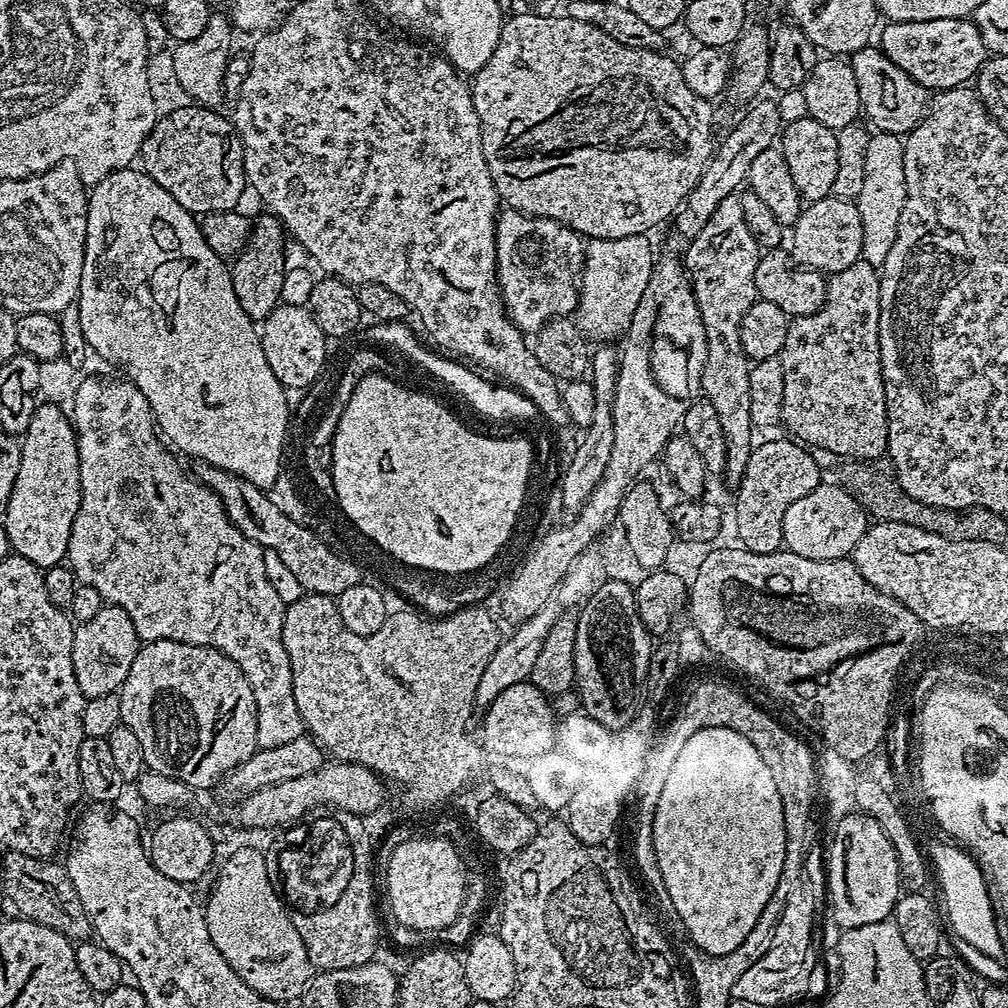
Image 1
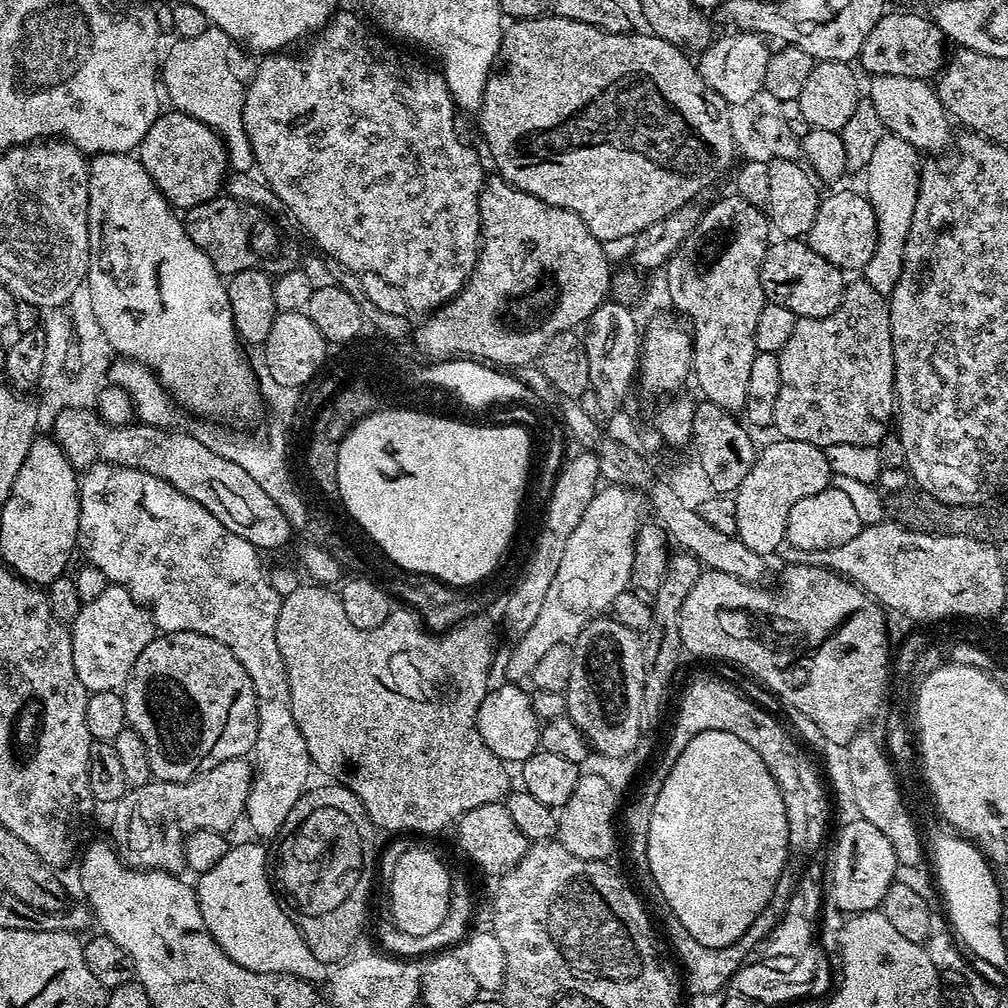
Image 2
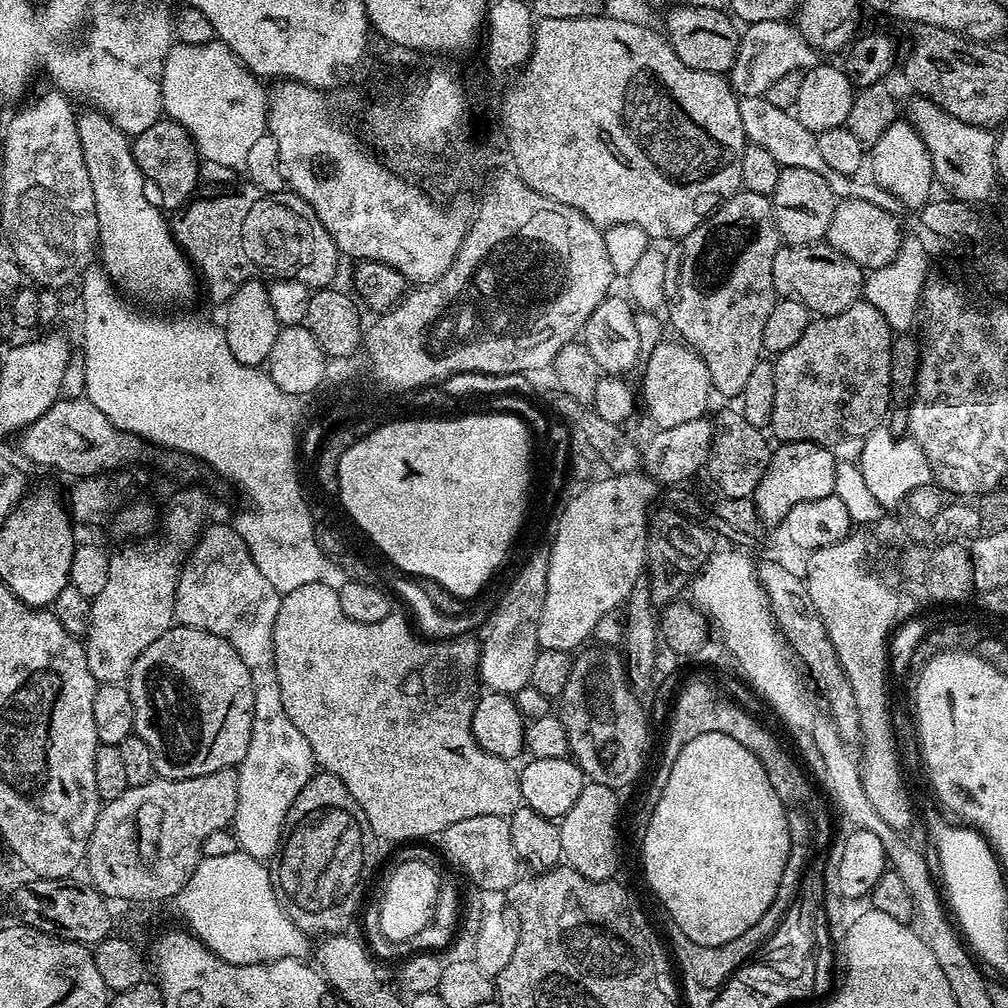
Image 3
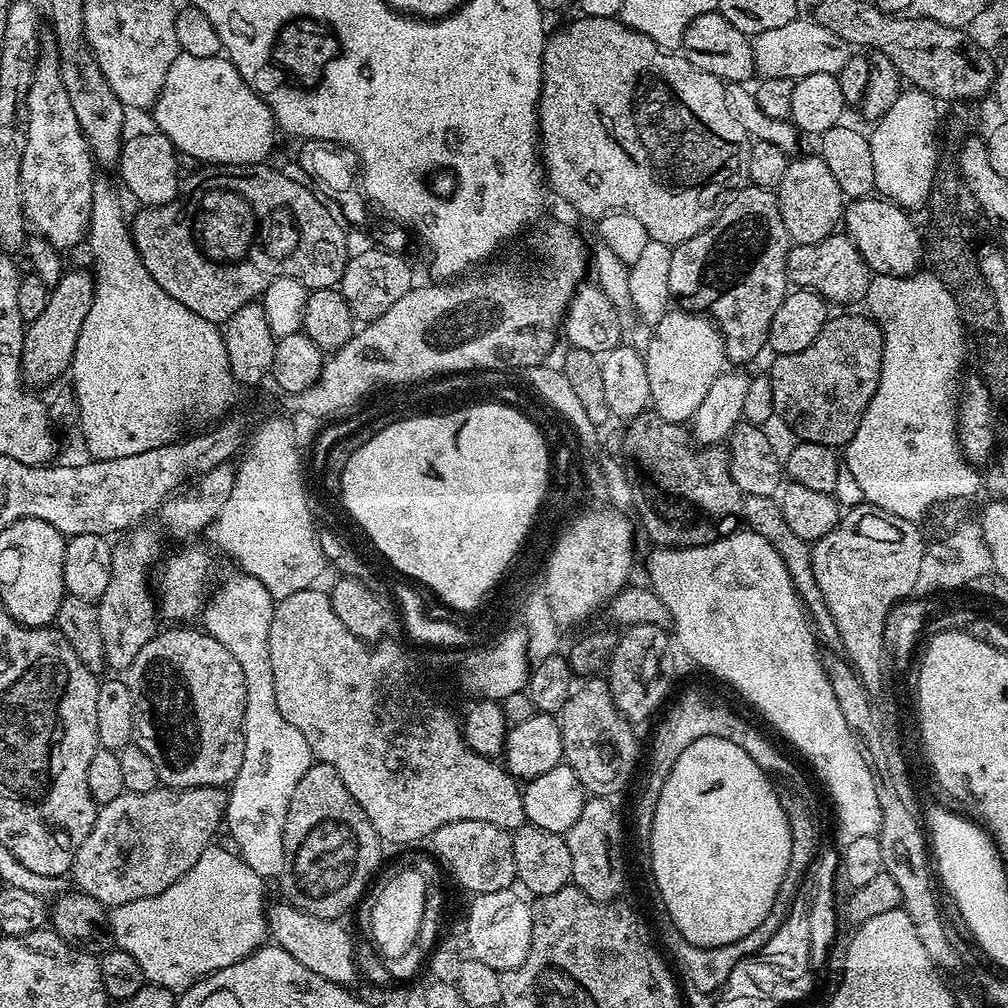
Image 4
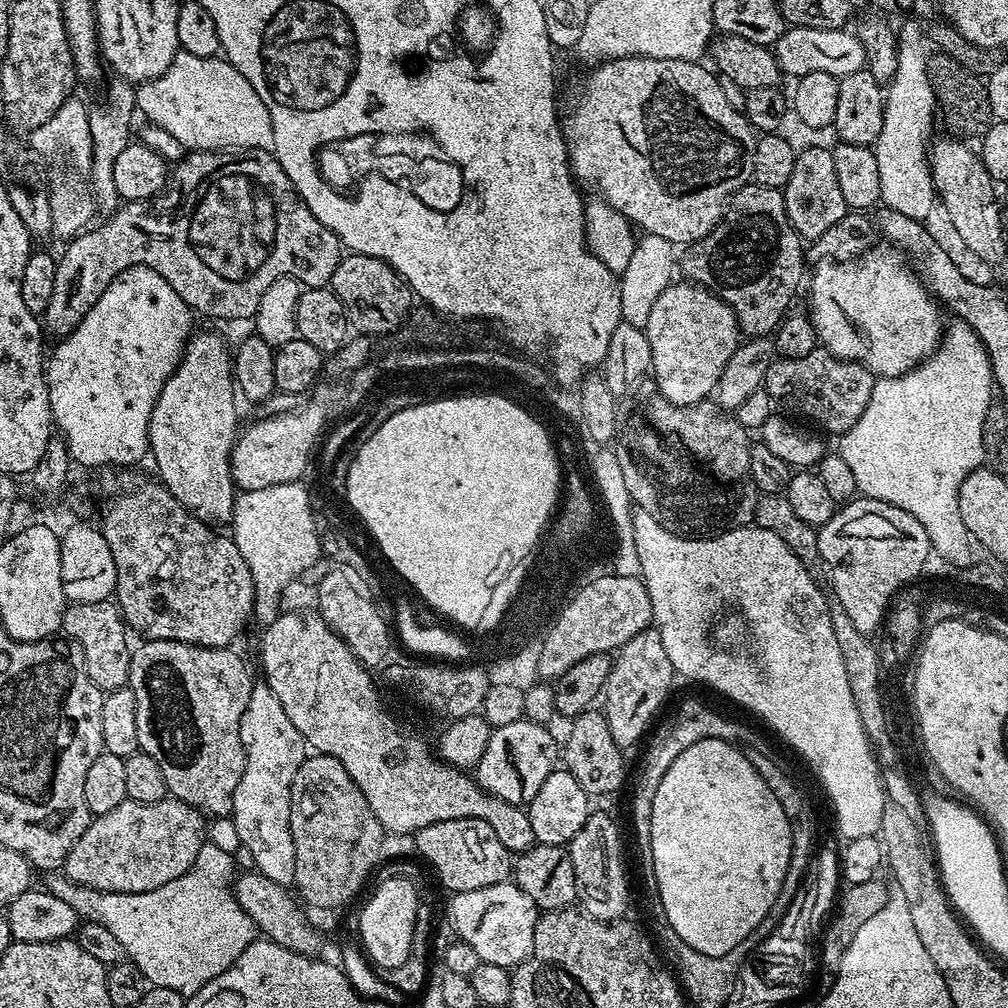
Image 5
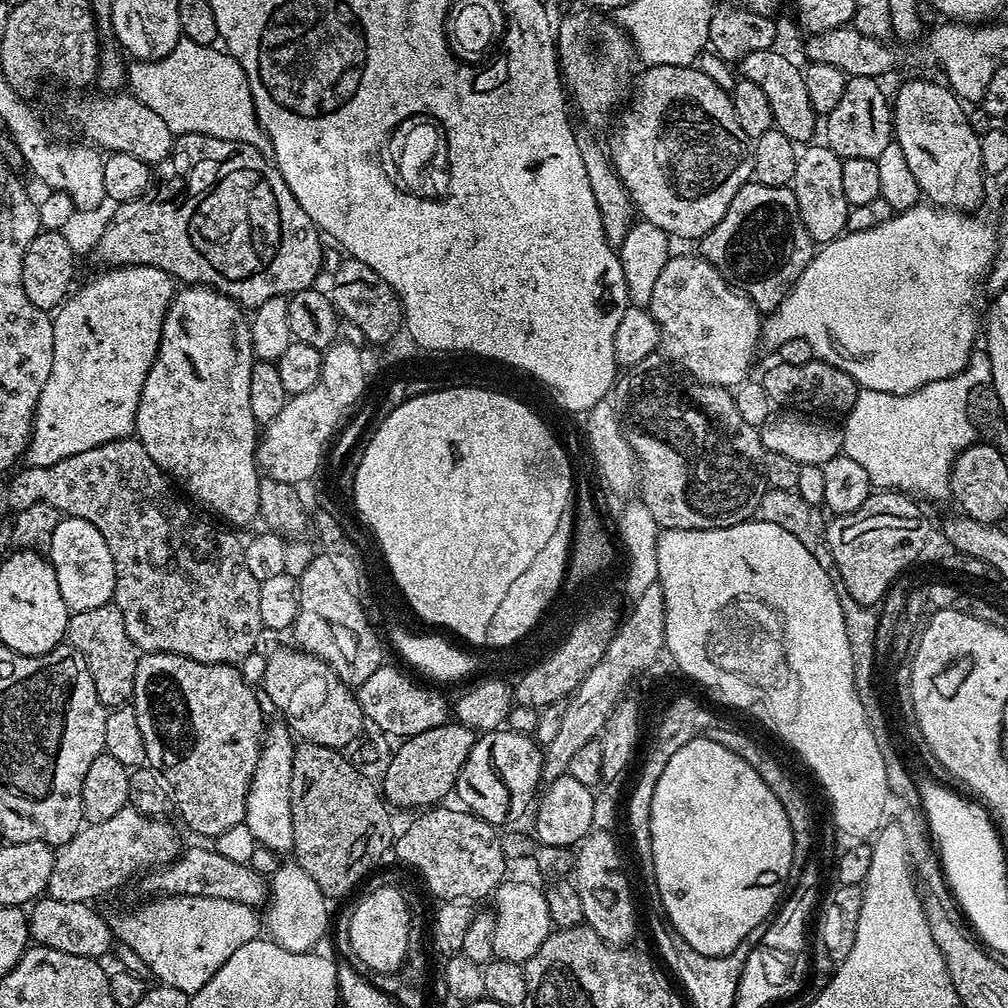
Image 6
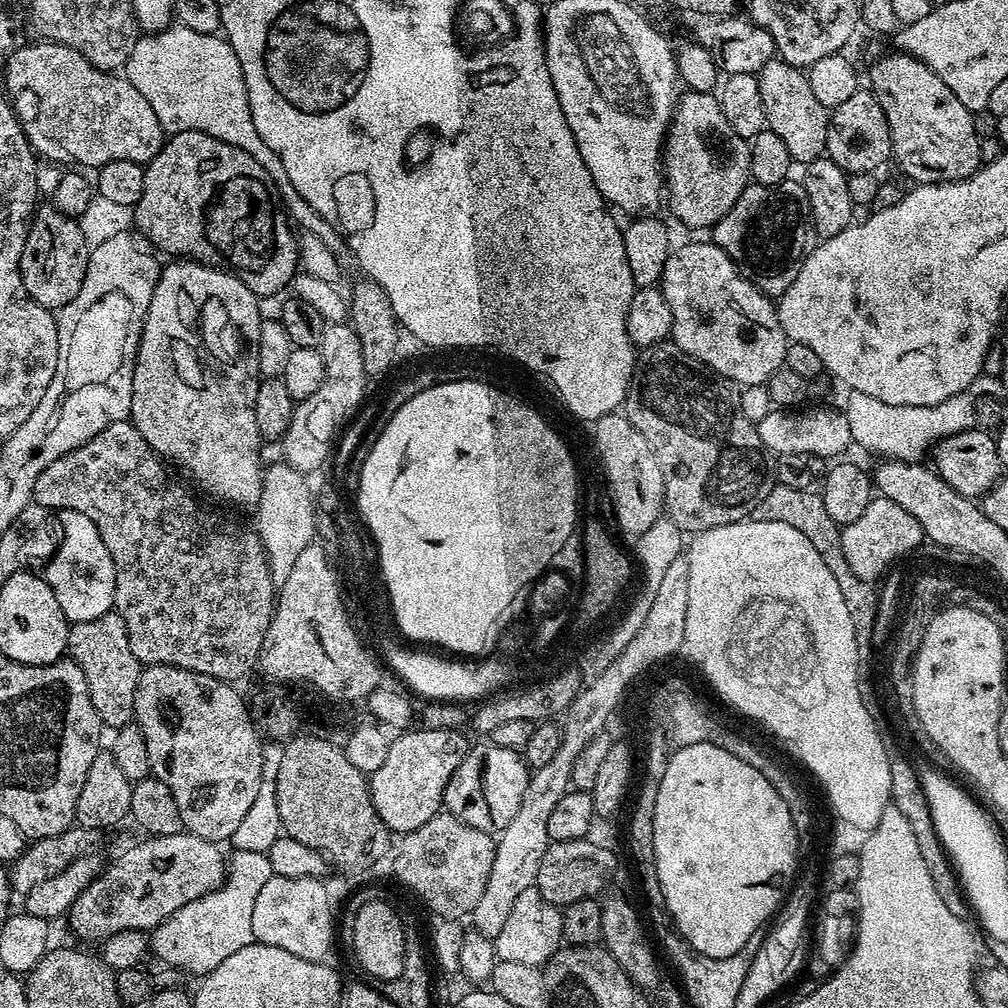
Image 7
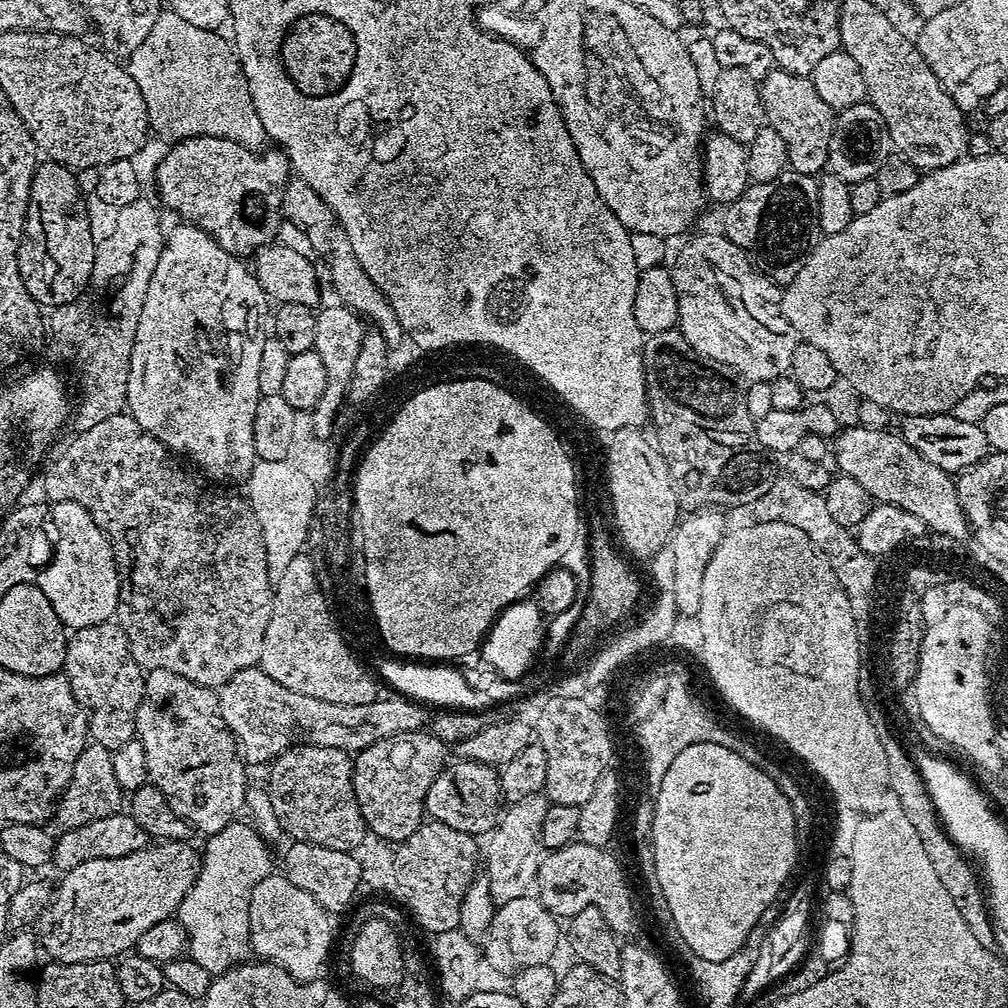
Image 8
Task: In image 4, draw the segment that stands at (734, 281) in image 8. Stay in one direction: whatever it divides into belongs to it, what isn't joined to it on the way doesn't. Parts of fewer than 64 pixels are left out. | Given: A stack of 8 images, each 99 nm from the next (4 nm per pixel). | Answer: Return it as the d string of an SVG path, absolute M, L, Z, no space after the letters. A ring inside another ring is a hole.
M669 310L664 313L657 324L651 325L652 337L648 340L648 349L643 349L642 355L646 368L646 378L649 379L649 398L656 415L666 422L684 424L691 421L692 415L702 406L702 398L714 386L714 378L718 378L726 364L724 355L724 340L720 330L707 316L691 310Z

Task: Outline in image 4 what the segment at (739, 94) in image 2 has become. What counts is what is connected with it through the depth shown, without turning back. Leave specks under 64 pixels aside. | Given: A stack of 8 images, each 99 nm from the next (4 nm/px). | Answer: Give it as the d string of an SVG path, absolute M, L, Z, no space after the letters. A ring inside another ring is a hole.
M797 18L778 26L778 30L766 30L752 40L752 53L756 63L756 72L763 79L790 78L801 80L806 74L830 74L835 76L846 66L850 55L850 46L838 34L818 26L811 18Z

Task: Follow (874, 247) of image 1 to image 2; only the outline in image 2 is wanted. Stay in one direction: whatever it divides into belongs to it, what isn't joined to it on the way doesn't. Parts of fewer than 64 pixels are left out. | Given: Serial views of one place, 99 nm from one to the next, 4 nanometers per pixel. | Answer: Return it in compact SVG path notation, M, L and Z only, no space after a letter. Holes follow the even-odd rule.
M885 134L879 139L866 169L866 177L868 176L866 195L874 210L879 236L874 248L874 258L866 262L862 276L870 286L874 286L874 290L885 294L891 294L902 274L906 240L910 234L910 224L920 193L921 167L922 156L917 148L910 146L906 138Z

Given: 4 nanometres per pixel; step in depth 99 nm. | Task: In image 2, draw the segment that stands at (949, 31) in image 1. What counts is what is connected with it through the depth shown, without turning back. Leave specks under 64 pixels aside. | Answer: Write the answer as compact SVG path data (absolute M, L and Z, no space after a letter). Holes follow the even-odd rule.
M888 10L878 19L874 30L867 35L858 57L858 64L861 69L864 67L868 71L869 77L905 76L931 81L946 63L944 44L946 45L946 37L942 30L927 15Z

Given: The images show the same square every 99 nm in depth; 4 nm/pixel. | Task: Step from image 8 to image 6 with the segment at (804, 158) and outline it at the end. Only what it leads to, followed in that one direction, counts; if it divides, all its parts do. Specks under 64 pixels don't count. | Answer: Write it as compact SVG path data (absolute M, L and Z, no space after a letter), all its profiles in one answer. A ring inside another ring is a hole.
M775 47L766 50L754 50L754 54L746 54L738 61L738 72L743 79L762 86L766 98L770 98L770 110L774 110L774 125L786 138L797 142L808 142L816 132L818 114L814 106L810 106L810 93L806 90L806 82L801 65L787 60Z

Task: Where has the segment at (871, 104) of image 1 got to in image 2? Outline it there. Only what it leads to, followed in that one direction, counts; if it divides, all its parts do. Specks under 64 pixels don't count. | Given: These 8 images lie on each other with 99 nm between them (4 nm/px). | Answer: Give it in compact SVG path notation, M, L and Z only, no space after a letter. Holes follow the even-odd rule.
M874 76L871 77L870 83L872 83L870 99L874 108L878 110L885 129L891 135L906 138L910 146L914 146L924 154L943 153L945 151L943 148L948 143L948 147L953 143L953 121L942 106L935 87L929 81L905 76Z

